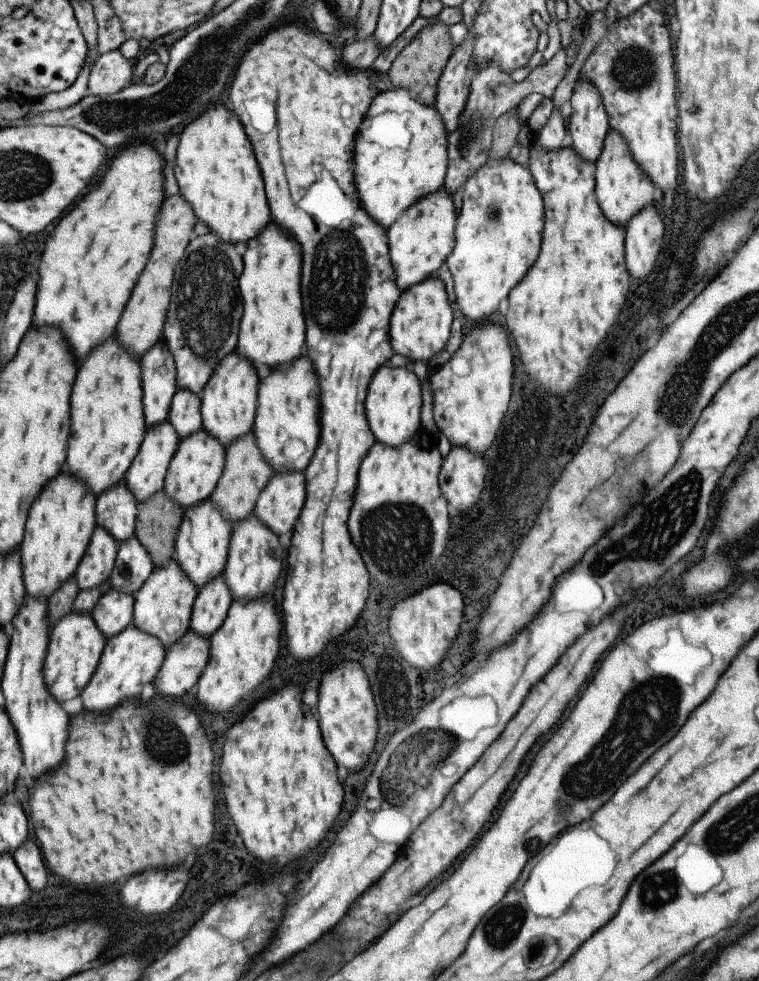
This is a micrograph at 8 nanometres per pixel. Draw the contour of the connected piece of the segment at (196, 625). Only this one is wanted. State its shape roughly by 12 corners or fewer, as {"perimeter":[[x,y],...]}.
{"perimeter":[[222,574],[197,589],[190,629],[209,638],[232,601]]}

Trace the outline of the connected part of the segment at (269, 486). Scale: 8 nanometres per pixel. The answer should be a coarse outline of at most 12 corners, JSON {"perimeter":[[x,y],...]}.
{"perimeter":[[304,471],[276,472],[253,513],[277,536],[305,500]]}

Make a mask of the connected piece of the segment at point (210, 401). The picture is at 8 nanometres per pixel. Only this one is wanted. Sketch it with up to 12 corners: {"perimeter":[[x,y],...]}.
{"perimeter":[[223,356],[200,392],[201,428],[226,448],[251,430],[257,376]]}

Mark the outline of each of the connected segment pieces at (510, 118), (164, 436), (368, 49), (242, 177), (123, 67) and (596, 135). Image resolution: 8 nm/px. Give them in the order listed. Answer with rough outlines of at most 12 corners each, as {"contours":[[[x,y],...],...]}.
{"contours":[[[516,109],[492,126],[489,158],[507,157],[520,127]],[[165,419],[146,427],[124,476],[136,502],[163,489],[178,445]],[[373,36],[353,38],[340,52],[346,69],[369,69],[381,53]],[[233,112],[179,134],[179,194],[225,242],[267,222],[263,180]],[[117,49],[95,57],[87,95],[102,97],[132,80]],[[576,79],[571,146],[594,164],[609,130],[599,93]]]}

